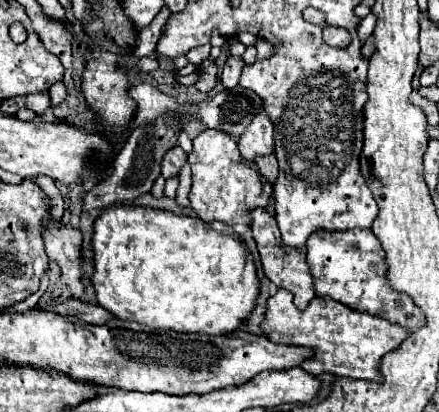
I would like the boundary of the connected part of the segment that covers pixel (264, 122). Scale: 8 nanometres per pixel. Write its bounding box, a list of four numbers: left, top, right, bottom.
[238,112,274,162]

